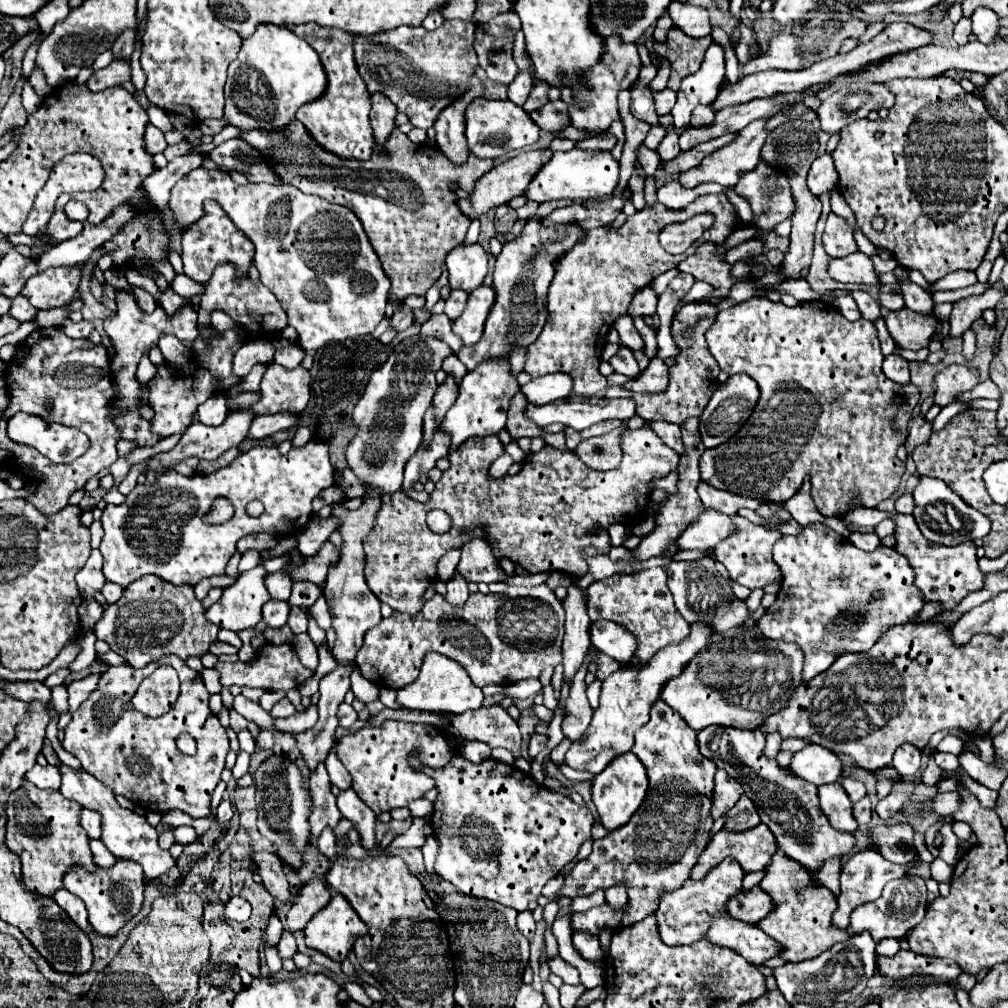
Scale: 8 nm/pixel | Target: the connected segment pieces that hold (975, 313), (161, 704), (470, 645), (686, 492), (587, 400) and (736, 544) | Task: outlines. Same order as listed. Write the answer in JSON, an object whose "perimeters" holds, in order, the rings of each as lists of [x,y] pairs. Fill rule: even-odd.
{"perimeters":[[[[997,281],[983,295],[957,301],[953,305],[953,313],[951,313],[951,319],[949,319],[949,325],[951,325],[949,337],[963,337],[963,333],[973,325],[973,321],[979,319],[981,311],[995,309],[995,305],[1001,301],[1001,297],[1003,297],[1003,283]]],[[[159,667],[137,689],[133,707],[147,717],[165,715],[179,696],[179,678],[171,667]]],[[[509,587],[507,593],[503,595],[483,595],[475,593],[469,595],[467,603],[461,607],[453,607],[451,603],[445,601],[445,597],[435,595],[429,599],[423,609],[417,615],[407,615],[407,613],[393,613],[387,619],[381,619],[381,623],[365,633],[363,647],[357,653],[357,669],[359,673],[377,683],[379,687],[387,685],[389,689],[401,689],[409,685],[411,681],[417,679],[419,669],[423,665],[423,657],[429,651],[443,653],[455,661],[459,661],[467,673],[471,675],[471,681],[477,687],[485,685],[511,685],[515,681],[527,679],[527,677],[539,677],[545,667],[555,667],[561,663],[561,643],[563,643],[563,621],[565,621],[565,611],[561,601],[557,601],[555,593],[545,587]],[[505,607],[523,607],[517,611],[507,611]]],[[[695,417],[687,419],[687,421],[681,425],[681,435],[683,435],[683,443],[685,443],[685,449],[687,449],[687,451],[685,451],[685,455],[683,455],[681,461],[679,461],[677,493],[675,493],[675,495],[669,495],[667,503],[663,503],[663,505],[659,507],[659,513],[655,515],[657,529],[655,529],[651,535],[643,537],[641,545],[633,551],[633,557],[635,557],[637,561],[647,561],[647,559],[651,559],[651,557],[661,555],[661,553],[665,551],[665,547],[667,547],[671,541],[675,541],[675,539],[683,533],[683,529],[703,511],[703,505],[701,505],[699,495],[697,495],[697,491],[695,491],[695,489],[697,489],[697,483],[701,481],[701,475],[699,475],[699,457],[701,457],[703,451],[705,451],[705,445],[703,445],[703,441],[701,441],[701,437],[699,437],[699,419],[695,419]]],[[[569,395],[565,399],[553,401],[551,405],[527,405],[525,415],[535,421],[539,427],[549,423],[561,423],[565,427],[573,427],[583,431],[595,423],[607,419],[627,421],[635,415],[635,401],[631,397],[621,399],[607,399],[603,395],[595,397],[579,397]]],[[[733,515],[733,521],[739,527],[739,531],[729,535],[715,547],[715,559],[725,565],[725,569],[731,573],[733,581],[737,581],[749,589],[759,589],[769,583],[781,581],[781,569],[771,557],[771,549],[773,549],[775,541],[781,539],[781,533],[777,529],[753,525],[751,521],[739,517],[739,515]]]]}

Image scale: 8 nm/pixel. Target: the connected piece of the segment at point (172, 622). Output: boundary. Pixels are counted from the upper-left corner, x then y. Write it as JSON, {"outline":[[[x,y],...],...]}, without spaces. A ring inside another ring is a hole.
{"outline":[[[147,575],[123,589],[123,597],[107,607],[103,617],[95,623],[93,633],[131,667],[141,669],[171,653],[183,661],[193,655],[201,657],[211,643],[217,641],[219,629],[205,619],[205,607],[197,601],[193,587],[177,587],[155,575]]]}

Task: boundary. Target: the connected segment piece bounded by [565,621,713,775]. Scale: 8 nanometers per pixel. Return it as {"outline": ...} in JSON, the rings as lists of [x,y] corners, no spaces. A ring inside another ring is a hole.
{"outline":[[[695,621],[691,623],[691,633],[687,641],[681,641],[679,645],[667,645],[647,661],[647,665],[625,665],[619,667],[615,673],[611,673],[603,681],[601,689],[601,699],[599,707],[593,713],[593,719],[585,731],[585,735],[579,741],[573,741],[569,751],[567,751],[567,765],[577,771],[591,771],[591,773],[601,773],[619,753],[627,753],[633,747],[633,733],[643,727],[649,721],[649,711],[651,705],[659,699],[659,689],[663,685],[683,673],[683,669],[689,665],[689,661],[707,645],[707,639],[713,635],[711,625],[705,621]]]}

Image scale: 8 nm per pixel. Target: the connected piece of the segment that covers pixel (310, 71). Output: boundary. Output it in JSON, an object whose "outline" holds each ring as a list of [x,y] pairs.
{"outline":[[[259,25],[251,37],[243,39],[239,57],[229,65],[229,75],[225,83],[225,101],[227,101],[225,117],[231,121],[231,125],[239,127],[241,131],[285,129],[287,125],[291,125],[291,121],[295,121],[297,109],[315,101],[315,97],[321,97],[325,93],[325,87],[327,87],[327,73],[323,69],[317,51],[307,41],[299,39],[287,27]]]}

